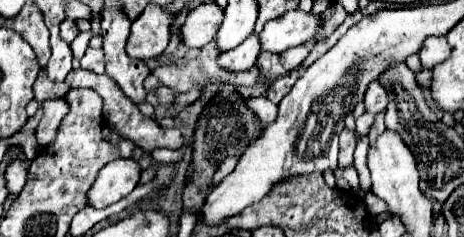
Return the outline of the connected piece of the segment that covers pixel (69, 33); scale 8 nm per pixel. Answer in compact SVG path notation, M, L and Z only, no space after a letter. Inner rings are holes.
M63 20L63 22L61 22L61 38L63 38L65 42L71 44L71 40L73 40L77 34L79 34L79 28L77 28L75 20Z

